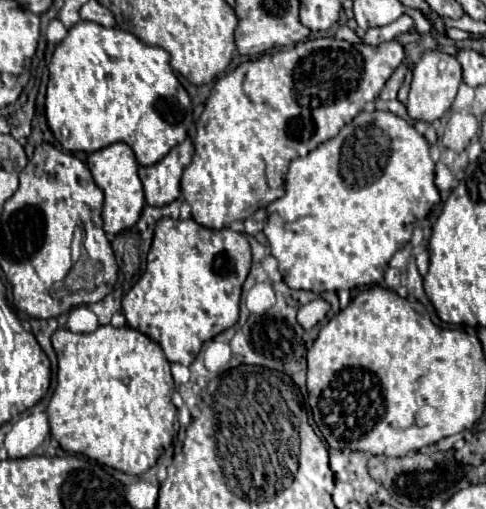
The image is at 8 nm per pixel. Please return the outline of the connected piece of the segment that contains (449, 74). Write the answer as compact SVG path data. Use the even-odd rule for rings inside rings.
M427 50L413 68L413 82L407 100L409 116L413 120L423 120L423 122L433 122L441 118L451 108L459 84L461 84L461 64L457 62L457 58L437 50Z

